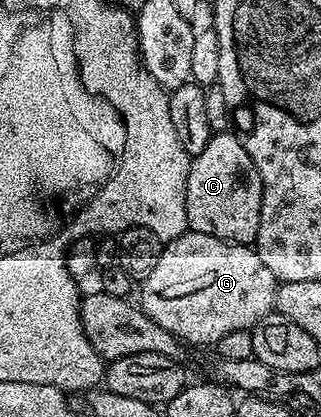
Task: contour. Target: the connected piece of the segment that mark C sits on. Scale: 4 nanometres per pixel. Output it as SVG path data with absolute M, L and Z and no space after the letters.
M234 132L214 134L205 151L194 157L187 176L187 224L190 232L213 235L232 245L251 245L257 235L263 184L249 151L241 147Z

